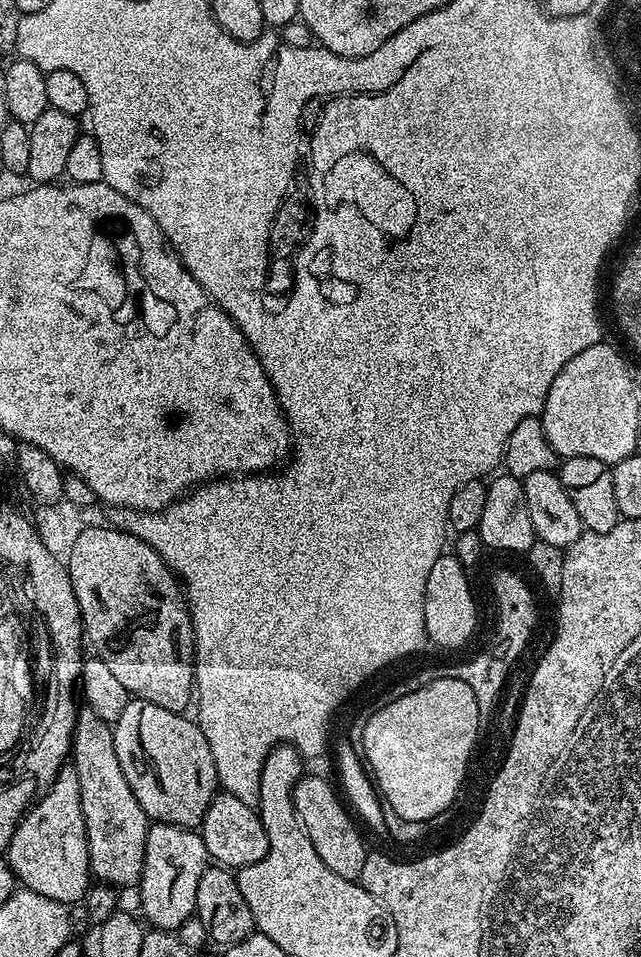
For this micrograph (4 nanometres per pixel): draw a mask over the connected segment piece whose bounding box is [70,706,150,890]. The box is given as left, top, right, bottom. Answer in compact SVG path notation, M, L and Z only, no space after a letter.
M81 707L76 714L70 764L78 774L93 877L101 884L111 884L123 890L127 884L136 886L140 883L150 821L142 806L138 806L138 798L134 798L126 774L122 774L122 762L118 762L114 750L112 730L113 725L98 718L94 710Z

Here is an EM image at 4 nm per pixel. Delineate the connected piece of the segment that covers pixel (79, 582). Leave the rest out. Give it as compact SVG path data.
M86 526L82 530L82 534L78 534L78 539L74 541L74 547L70 549L70 554L66 558L66 567L70 582L74 586L74 598L78 598L78 606L84 623L84 635L90 641L91 647L92 644L96 647L95 655L99 660L106 662L106 666L118 678L118 682L122 682L122 686L126 686L129 697L145 700L154 706L162 706L162 710L187 713L193 703L196 686L196 639L186 593L172 567L149 544L115 526L109 526L109 528Z

